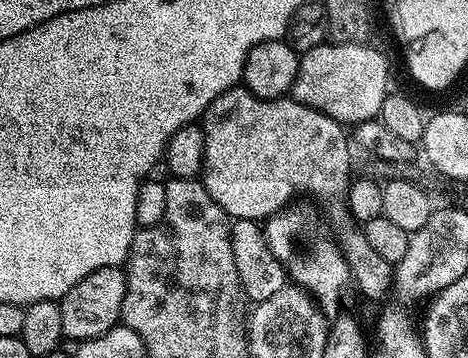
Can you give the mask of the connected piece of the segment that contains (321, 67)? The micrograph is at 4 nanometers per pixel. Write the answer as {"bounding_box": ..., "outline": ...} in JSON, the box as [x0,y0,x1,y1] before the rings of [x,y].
{"bounding_box":[292,43,390,127],"outline":[[[323,43],[317,45],[314,49],[309,49],[307,53],[301,54],[298,58],[298,70],[296,71],[296,79],[294,80],[294,87],[292,90],[293,100],[304,103],[308,107],[312,107],[316,111],[320,111],[324,115],[328,115],[333,121],[341,123],[346,127],[353,127],[360,121],[372,121],[375,120],[381,114],[382,104],[386,98],[388,92],[388,86],[386,84],[390,81],[390,69],[386,66],[386,57],[378,49],[373,49],[373,44],[363,43],[361,45],[343,45],[341,43]]]}

